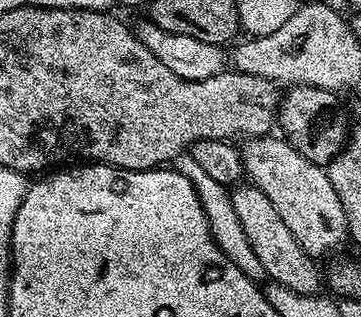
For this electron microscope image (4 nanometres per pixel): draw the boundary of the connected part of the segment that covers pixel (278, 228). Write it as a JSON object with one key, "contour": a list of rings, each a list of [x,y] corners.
{"contour":[[[253,184],[235,185],[230,190],[230,199],[232,208],[236,208],[236,216],[240,216],[240,224],[243,225],[249,242],[252,243],[256,257],[260,259],[260,264],[264,264],[266,278],[271,283],[292,288],[292,292],[319,293],[323,289],[321,286],[324,286],[320,270],[318,274],[319,263],[311,258],[308,252],[304,252],[296,236],[288,232],[288,224],[284,224],[280,212],[276,212],[272,200],[268,200],[268,196],[264,196],[264,192],[260,192],[260,188],[256,188]]]}

